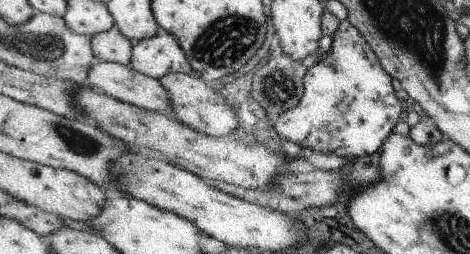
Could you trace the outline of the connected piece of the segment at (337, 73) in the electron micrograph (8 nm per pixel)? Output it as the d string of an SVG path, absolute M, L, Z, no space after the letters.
M348 19L338 22L331 36L332 45L325 59L315 63L304 78L306 91L304 97L292 110L280 114L273 124L281 143L288 147L321 151L326 155L334 154L356 160L357 157L374 155L385 143L388 133L400 119L400 101L394 95L392 79L381 66L377 53L370 47L365 36Z

